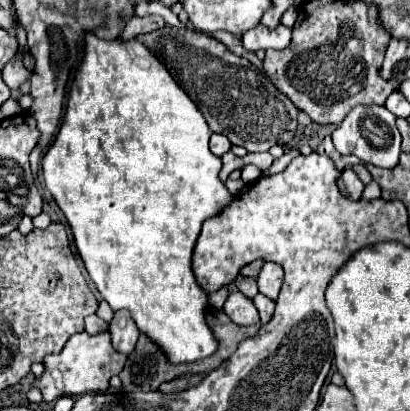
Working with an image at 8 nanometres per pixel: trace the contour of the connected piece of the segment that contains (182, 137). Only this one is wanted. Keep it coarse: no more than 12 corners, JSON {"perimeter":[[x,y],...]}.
{"perimeter":[[87,35],[41,161],[113,311],[217,351],[191,257],[233,195],[139,41]]}

